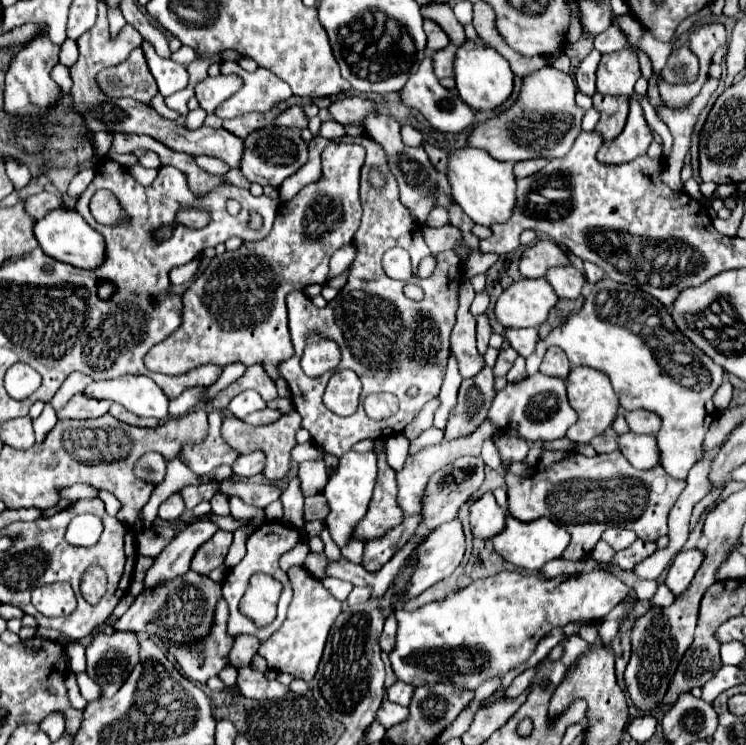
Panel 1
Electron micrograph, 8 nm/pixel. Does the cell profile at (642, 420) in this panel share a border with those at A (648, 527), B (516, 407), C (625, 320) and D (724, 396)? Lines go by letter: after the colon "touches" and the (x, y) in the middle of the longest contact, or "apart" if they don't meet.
A: apart
B: apart
C: touches (650, 411)
D: apart

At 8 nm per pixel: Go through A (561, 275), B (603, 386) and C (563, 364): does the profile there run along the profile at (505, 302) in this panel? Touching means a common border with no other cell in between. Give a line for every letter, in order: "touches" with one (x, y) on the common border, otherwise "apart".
A: touches (551, 287)
B: apart
C: apart

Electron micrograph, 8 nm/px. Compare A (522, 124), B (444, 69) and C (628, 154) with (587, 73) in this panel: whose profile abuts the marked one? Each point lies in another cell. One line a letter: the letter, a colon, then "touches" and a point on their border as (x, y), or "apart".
A: touches (575, 82)
B: apart
C: apart

